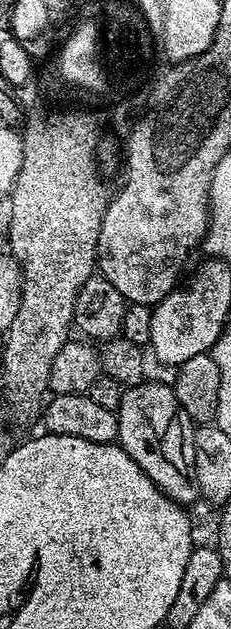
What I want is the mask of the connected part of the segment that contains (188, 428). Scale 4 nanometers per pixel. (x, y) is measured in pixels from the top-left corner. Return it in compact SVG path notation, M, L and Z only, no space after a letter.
M145 382L127 387L118 407L117 443L152 478L152 482L168 498L183 506L199 499L196 482L196 454L194 453L195 425L180 406L169 383Z

